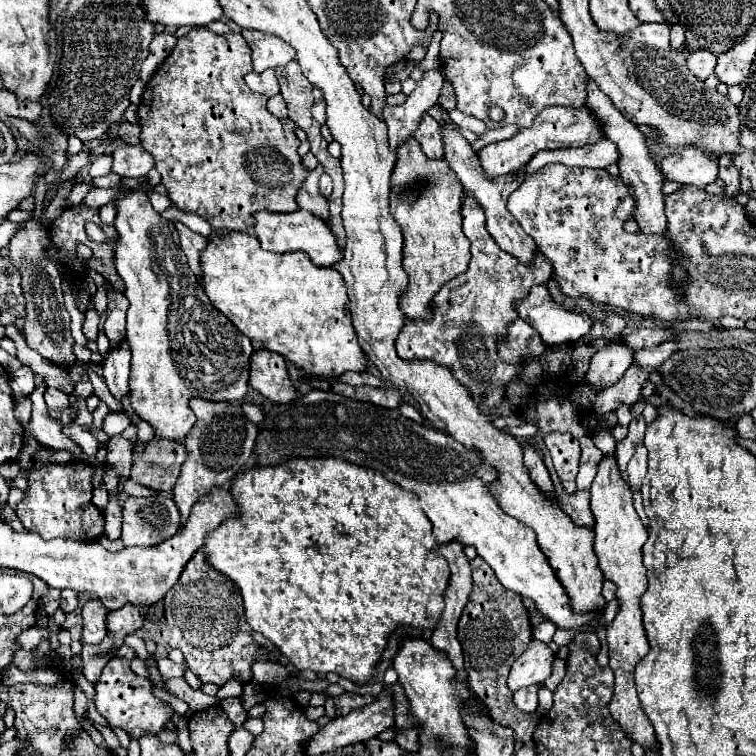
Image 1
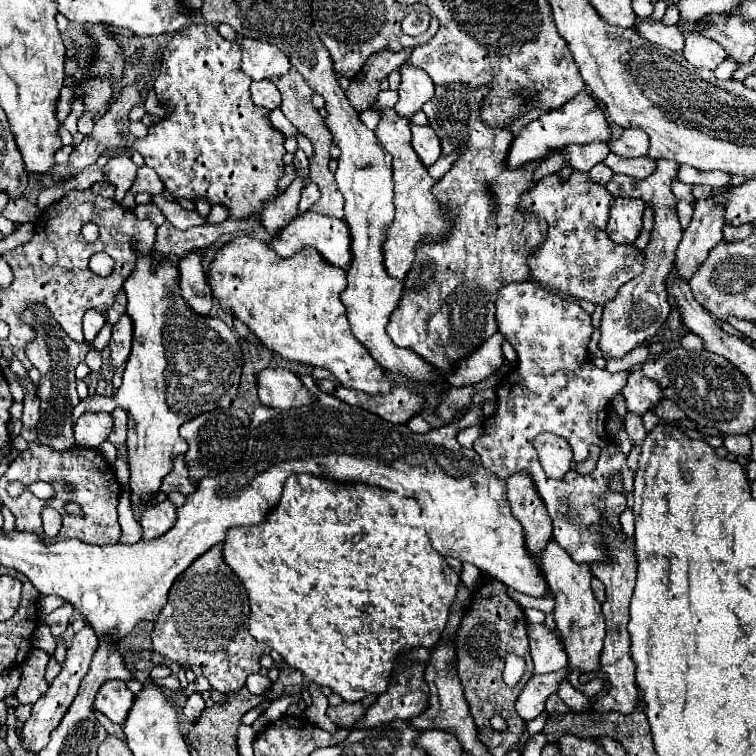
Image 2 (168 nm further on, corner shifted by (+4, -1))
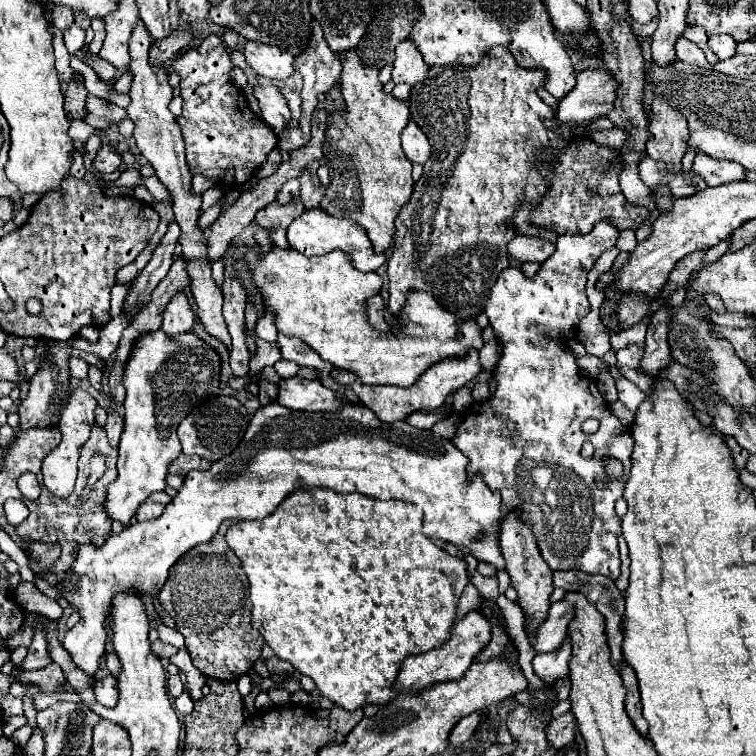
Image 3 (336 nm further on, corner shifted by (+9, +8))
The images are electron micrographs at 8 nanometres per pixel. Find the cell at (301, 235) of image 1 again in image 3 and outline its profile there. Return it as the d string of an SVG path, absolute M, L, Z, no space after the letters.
M312 208L312 210L304 212L302 216L298 216L290 224L288 242L294 250L302 252L304 256L322 256L322 254L328 254L328 252L340 248L342 252L346 252L352 258L354 266L360 272L374 272L386 262L386 254L376 254L374 252L372 242L368 240L366 232L364 232L364 228L360 228L360 224L356 224L354 220L344 220L344 218L338 220L334 216L328 216L320 208Z

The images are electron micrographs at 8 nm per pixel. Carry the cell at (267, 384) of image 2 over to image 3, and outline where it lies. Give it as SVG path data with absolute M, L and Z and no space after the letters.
M298 376L280 382L278 402L302 412L338 412L342 408L336 392L324 388L320 380L304 380Z

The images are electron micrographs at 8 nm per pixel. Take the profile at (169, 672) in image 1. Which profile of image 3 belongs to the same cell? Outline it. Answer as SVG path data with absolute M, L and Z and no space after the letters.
M176 674L176 676L168 676L168 694L172 698L178 698L180 694L184 692L184 684L182 684L182 678Z

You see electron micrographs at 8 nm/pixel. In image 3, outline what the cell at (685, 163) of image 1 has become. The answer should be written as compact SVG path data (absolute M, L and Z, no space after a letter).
M698 152L694 158L692 170L700 174L708 186L720 186L728 182L740 182L746 180L746 170L744 166L736 162L726 162L726 160L714 160L704 152Z

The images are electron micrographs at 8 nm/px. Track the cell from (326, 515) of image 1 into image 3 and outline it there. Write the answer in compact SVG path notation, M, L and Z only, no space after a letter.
M306 488L288 496L272 516L252 522L236 522L226 532L226 542L234 554L242 560L242 568L250 580L250 600L252 600L252 626L264 636L266 644L274 650L280 660L290 662L300 674L314 680L320 694L348 712L364 708L368 704L384 706L398 696L394 682L398 670L408 656L428 652L442 646L452 636L452 624L456 620L458 598L468 584L466 562L458 556L450 556L438 548L428 536L424 536L424 511L421 506L406 504L400 500L374 500L368 496L340 496L328 488Z

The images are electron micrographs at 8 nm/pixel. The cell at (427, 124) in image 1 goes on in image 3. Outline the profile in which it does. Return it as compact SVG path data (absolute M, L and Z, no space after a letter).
M414 120L402 132L402 150L412 164L424 164L430 158L430 144Z

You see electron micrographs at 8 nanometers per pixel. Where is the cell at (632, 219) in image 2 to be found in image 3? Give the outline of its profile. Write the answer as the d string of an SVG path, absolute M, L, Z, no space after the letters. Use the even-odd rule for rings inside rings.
M598 222L590 234L584 234L584 236L562 234L562 236L558 236L556 252L540 266L540 270L538 270L532 278L526 278L526 276L522 274L520 268L512 268L512 266L500 272L496 284L492 286L492 294L490 294L490 298L488 298L488 302L486 302L486 314L488 314L488 318L490 318L490 324L492 324L492 328L494 328L498 340L502 342L502 356L500 356L500 360L498 360L498 364L496 364L496 368L494 368L494 378L496 378L498 386L496 386L494 398L490 398L490 400L486 400L484 404L480 404L478 410L474 410L474 404L470 406L472 412L466 412L462 424L458 426L458 430L456 430L454 438L452 438L452 444L454 444L460 452L464 452L464 456L468 456L468 480L472 480L476 474L480 474L482 480L484 480L484 484L486 484L492 492L500 492L500 496L502 496L502 518L500 518L500 522L504 522L506 516L508 516L510 512L516 510L516 512L518 512L518 518L520 518L524 524L528 524L528 528L532 530L532 534L534 534L534 538L536 538L536 542L538 542L540 554L542 554L542 558L546 560L546 564L550 566L550 570L580 570L580 572L586 572L586 574L602 574L602 576L608 576L610 580L618 580L618 576L620 576L620 554L618 554L620 520L618 520L618 516L616 516L616 512L614 512L614 502L622 496L622 490L624 490L626 480L624 480L624 478L618 478L616 482L612 482L612 480L606 476L604 466L606 466L606 458L616 458L616 460L622 462L624 474L628 476L628 474L630 474L630 456L632 456L632 450L634 450L634 440L632 440L632 434L626 432L626 426L624 426L616 416L612 416L612 412L610 412L610 408L608 408L608 402L606 402L606 400L602 398L602 394L598 392L596 380L586 380L586 378L580 374L578 364L576 364L576 356L574 356L574 352L568 348L568 342L566 342L566 338L564 338L564 332L570 332L570 330L578 328L580 320L590 312L590 304L588 304L588 298L586 298L586 280L588 280L586 276L588 276L590 268L594 266L594 262L598 260L598 256L600 256L604 250L608 250L608 248L612 248L612 246L616 244L616 238L618 238L618 230L616 230L610 222ZM586 418L598 418L598 420L600 420L600 428L598 428L596 434L584 434L584 432L580 430L580 426L582 426L582 422L584 422ZM586 440L594 444L594 456L590 456L590 458L584 458L584 456L580 454L582 444L584 444Z

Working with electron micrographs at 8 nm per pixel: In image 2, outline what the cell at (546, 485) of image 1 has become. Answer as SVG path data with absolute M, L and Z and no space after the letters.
M515 473L507 481L507 499L511 503L511 513L521 521L527 531L527 545L531 555L539 555L541 549L551 539L553 523L545 513L545 503L537 497L537 489L529 477Z

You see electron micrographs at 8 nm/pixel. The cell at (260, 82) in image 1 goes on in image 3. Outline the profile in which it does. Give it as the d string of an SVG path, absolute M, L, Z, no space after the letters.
M256 86L254 96L258 98L260 108L262 108L262 120L276 134L280 134L286 128L288 120L292 118L290 108L288 108L284 96L280 94L280 90L276 86Z

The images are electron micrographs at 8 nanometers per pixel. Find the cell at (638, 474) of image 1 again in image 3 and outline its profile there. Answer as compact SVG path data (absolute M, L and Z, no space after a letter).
M624 376L616 380L616 388L618 388L620 402L624 406L628 406L628 410L632 410L632 412L636 412L640 402L644 402L644 398L646 398L646 394L636 384L632 384L628 378L624 378Z

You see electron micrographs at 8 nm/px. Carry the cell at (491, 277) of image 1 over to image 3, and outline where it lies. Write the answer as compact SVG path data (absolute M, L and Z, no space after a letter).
M492 46L484 56L482 60L476 64L476 66L460 66L460 64L446 64L446 66L436 66L436 68L430 68L428 70L428 76L420 82L420 84L414 84L412 86L412 92L410 92L410 112L412 112L412 120L420 126L422 132L426 132L428 136L428 142L432 146L432 154L428 158L428 162L424 164L424 174L422 178L414 184L414 192L412 192L412 198L408 200L408 204L400 210L398 218L396 218L396 234L394 234L394 246L392 246L392 256L390 256L390 262L388 262L388 280L390 280L390 312L396 314L402 304L404 304L404 298L410 290L424 290L424 292L432 292L436 296L436 300L440 304L444 304L450 312L454 312L458 318L462 320L468 320L468 318L476 318L482 310L484 310L484 304L486 300L490 298L490 290L492 286L496 284L496 278L498 274L508 268L508 242L516 236L514 228L510 226L512 222L512 216L514 216L514 210L516 206L520 204L520 200L526 200L526 202L538 202L540 196L544 194L546 186L544 186L544 180L538 172L538 168L530 162L532 156L534 156L534 150L544 150L544 148L556 148L556 150L562 150L570 136L572 136L571 128L568 125L561 125L557 130L548 130L544 126L544 120L552 119L554 117L554 110L544 104L538 94L536 94L536 88L542 86L544 82L544 70L538 70L538 68L522 68L516 64L514 56L510 54L510 50L506 46Z

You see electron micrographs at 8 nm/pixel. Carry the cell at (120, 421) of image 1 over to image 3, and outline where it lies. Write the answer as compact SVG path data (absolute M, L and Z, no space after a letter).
M74 390L68 396L68 404L60 410L60 444L44 458L42 462L42 474L44 474L44 486L56 494L66 498L68 494L72 494L74 490L74 482L76 482L76 466L78 466L78 458L80 458L80 448L86 444L88 436L90 436L90 428L94 424L94 410L96 410L96 400L90 392L86 390Z

